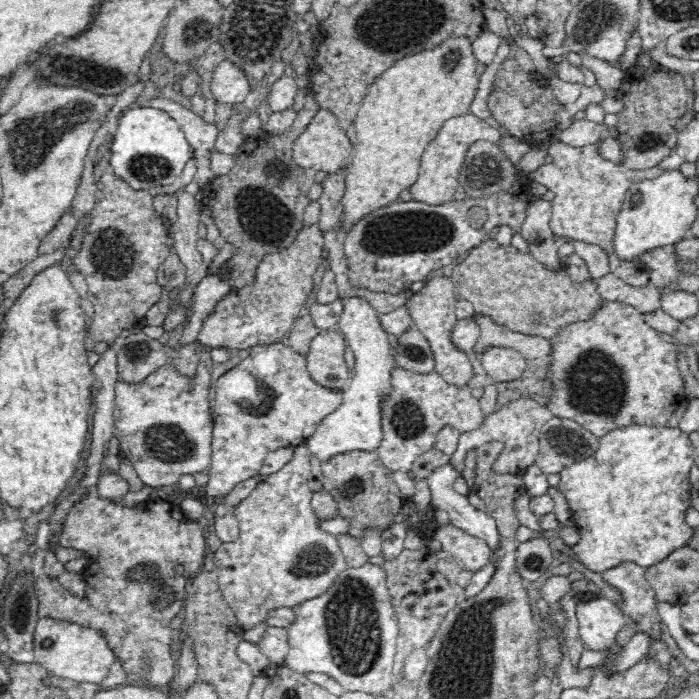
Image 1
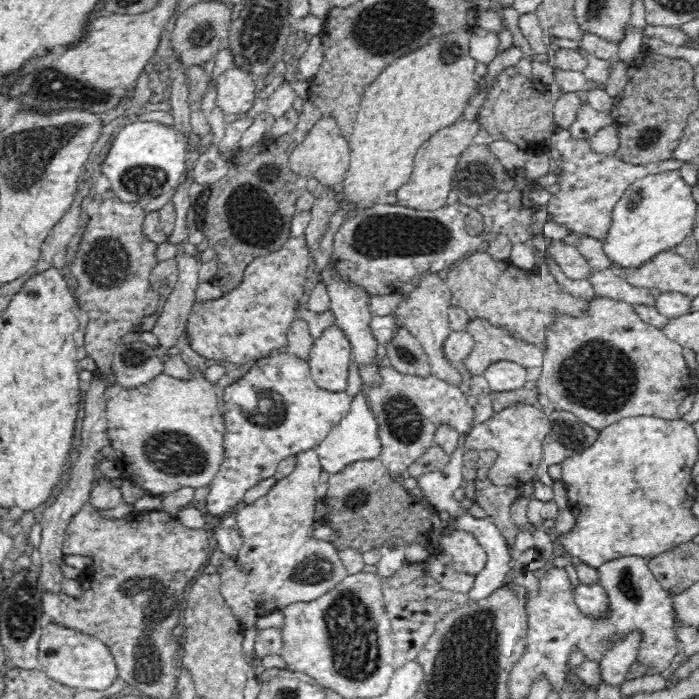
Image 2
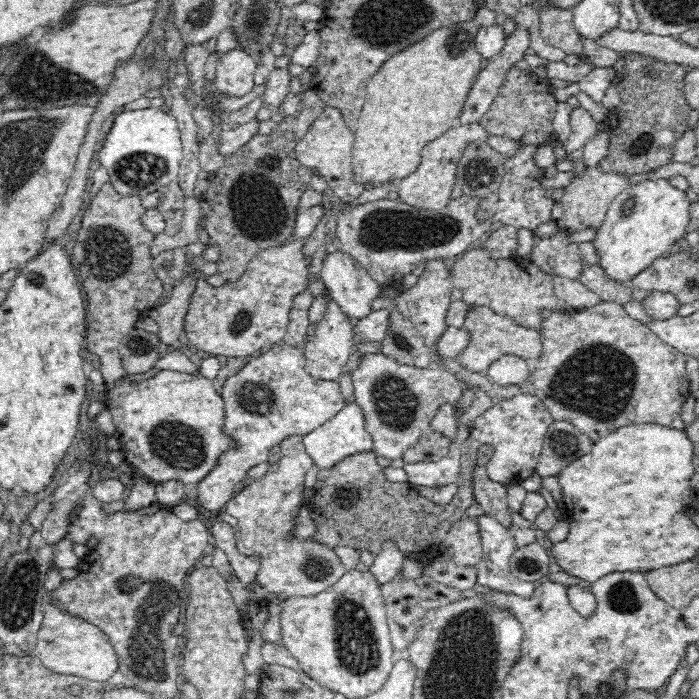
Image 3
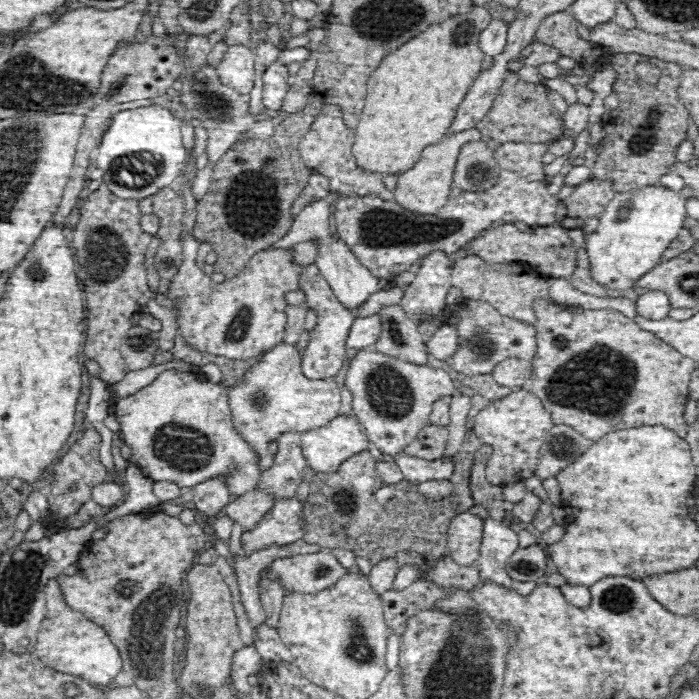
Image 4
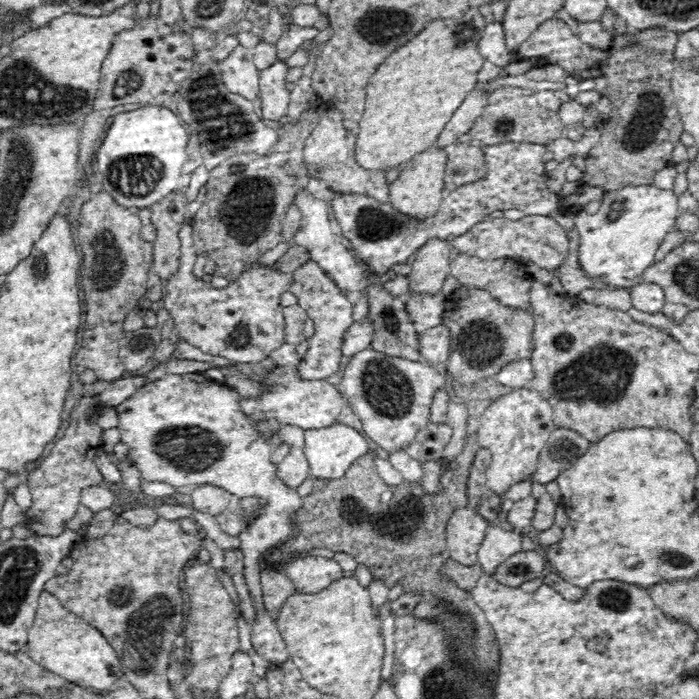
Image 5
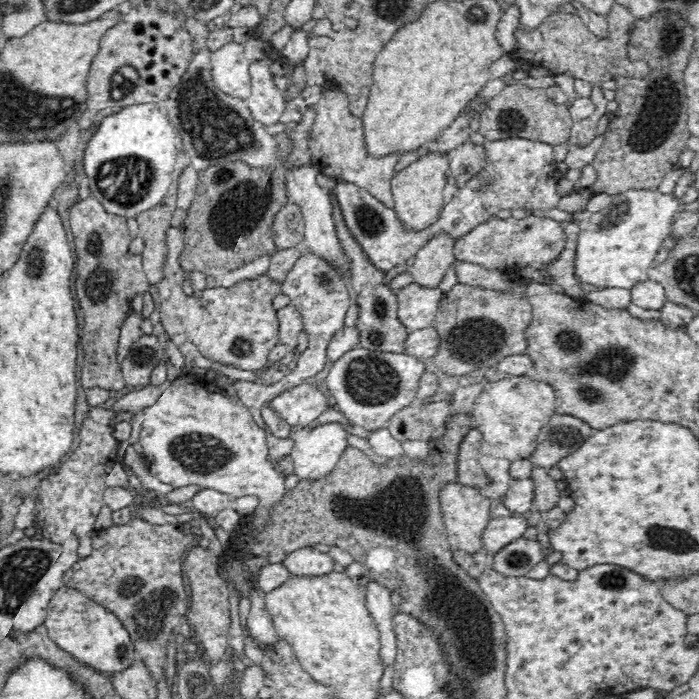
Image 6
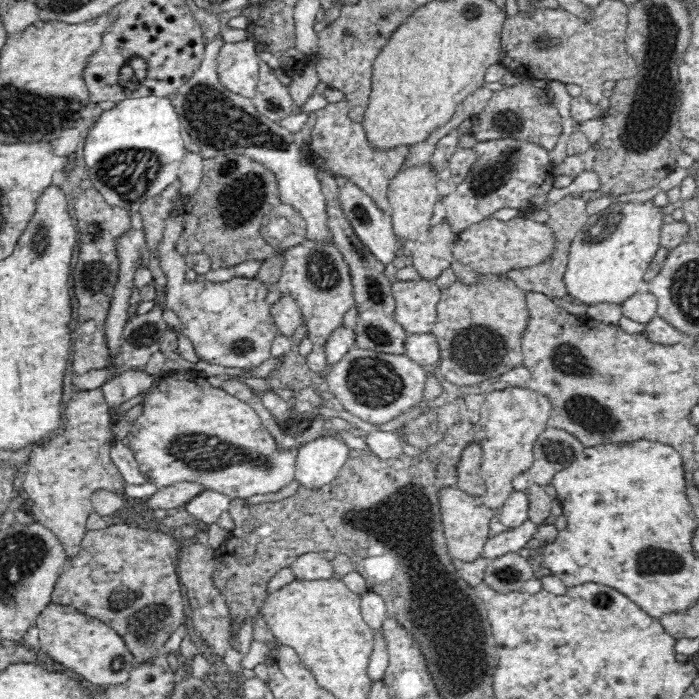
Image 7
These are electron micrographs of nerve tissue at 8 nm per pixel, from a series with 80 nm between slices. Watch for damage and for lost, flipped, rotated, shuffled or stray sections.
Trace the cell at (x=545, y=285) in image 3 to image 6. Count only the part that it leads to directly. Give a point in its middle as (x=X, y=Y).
(x=502, y=280)

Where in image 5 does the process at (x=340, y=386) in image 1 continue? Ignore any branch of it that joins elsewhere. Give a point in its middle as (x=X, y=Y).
(x=333, y=315)

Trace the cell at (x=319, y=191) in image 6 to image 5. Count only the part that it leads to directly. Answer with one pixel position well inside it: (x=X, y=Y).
(x=328, y=248)

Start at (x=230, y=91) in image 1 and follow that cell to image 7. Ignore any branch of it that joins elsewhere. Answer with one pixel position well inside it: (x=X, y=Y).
(x=239, y=65)

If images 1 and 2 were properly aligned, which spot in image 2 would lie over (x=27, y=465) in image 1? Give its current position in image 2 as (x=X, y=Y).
(x=19, y=473)

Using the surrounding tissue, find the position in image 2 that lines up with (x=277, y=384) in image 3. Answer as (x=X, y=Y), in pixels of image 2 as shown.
(x=284, y=394)

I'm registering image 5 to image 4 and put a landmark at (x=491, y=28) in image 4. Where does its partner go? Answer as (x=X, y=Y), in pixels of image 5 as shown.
(x=486, y=35)

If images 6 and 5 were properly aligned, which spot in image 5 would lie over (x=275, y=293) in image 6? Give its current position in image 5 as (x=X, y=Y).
(x=275, y=292)

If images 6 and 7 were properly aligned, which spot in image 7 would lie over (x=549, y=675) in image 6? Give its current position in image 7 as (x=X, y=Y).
(x=543, y=690)

